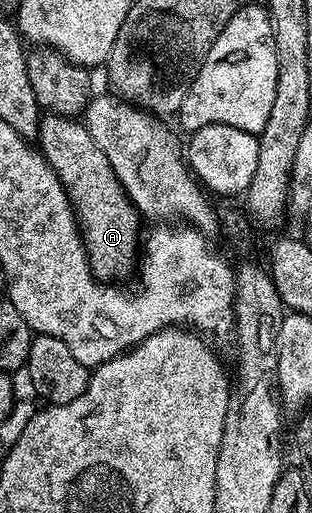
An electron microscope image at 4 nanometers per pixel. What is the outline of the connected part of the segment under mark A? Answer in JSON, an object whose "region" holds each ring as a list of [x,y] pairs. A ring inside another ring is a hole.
{"region":[[[43,114],[38,120],[36,146],[56,173],[74,206],[94,278],[110,281],[115,278],[113,275],[133,272],[140,251],[140,214],[113,172],[104,149],[97,147],[85,123],[69,115]]]}

